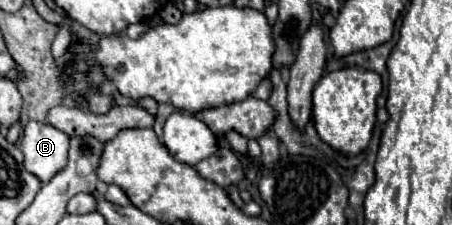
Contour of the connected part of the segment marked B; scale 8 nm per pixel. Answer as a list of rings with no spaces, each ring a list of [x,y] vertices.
[[[29,121],[23,139],[19,141],[19,149],[25,155],[25,169],[45,183],[65,167],[69,137],[53,125]]]

